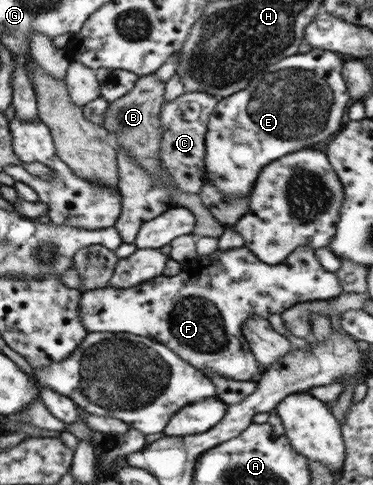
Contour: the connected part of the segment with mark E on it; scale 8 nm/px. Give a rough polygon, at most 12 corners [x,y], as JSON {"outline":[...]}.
{"outline":[[312,48],[218,99],[203,169],[229,197],[342,129],[344,57]]}

